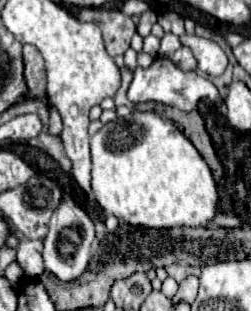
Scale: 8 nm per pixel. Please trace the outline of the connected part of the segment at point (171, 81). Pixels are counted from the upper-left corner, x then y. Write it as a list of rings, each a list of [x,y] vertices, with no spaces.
[[[156,58],[152,62],[150,68],[136,68],[134,72],[134,80],[128,88],[128,100],[132,100],[134,104],[140,104],[140,102],[160,102],[160,104],[166,104],[166,106],[174,106],[174,108],[180,108],[184,112],[190,112],[198,106],[200,100],[208,98],[210,102],[218,102],[220,96],[218,96],[218,90],[216,86],[198,76],[196,72],[184,72],[180,70],[172,60],[168,58]]]

